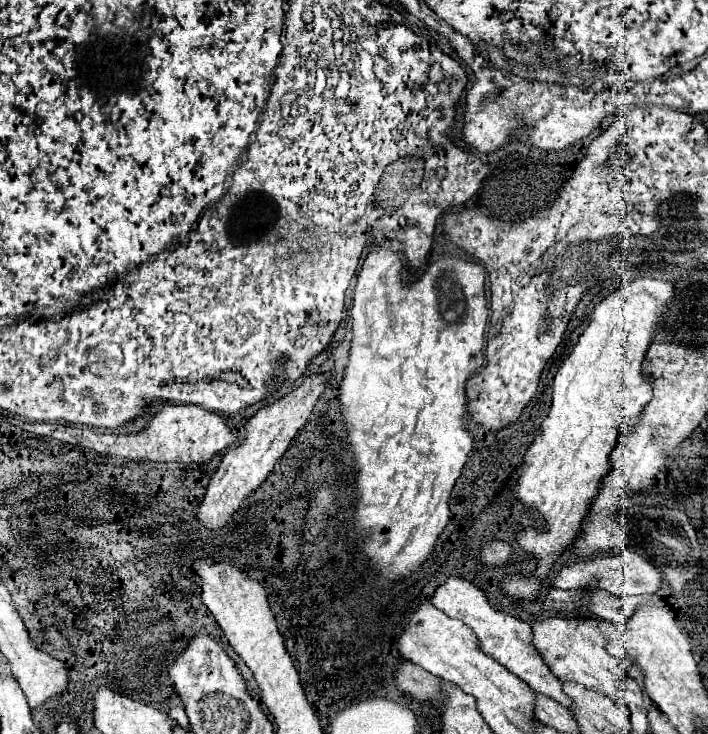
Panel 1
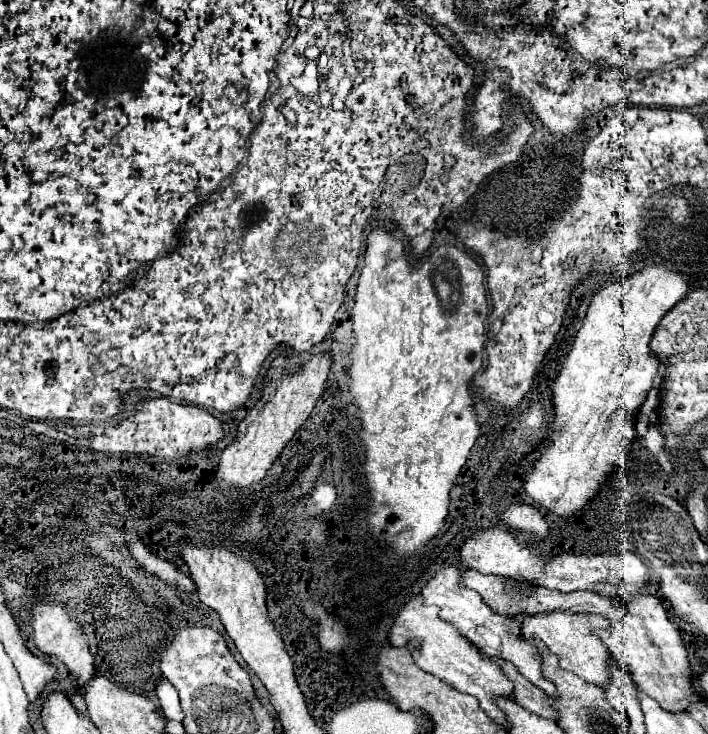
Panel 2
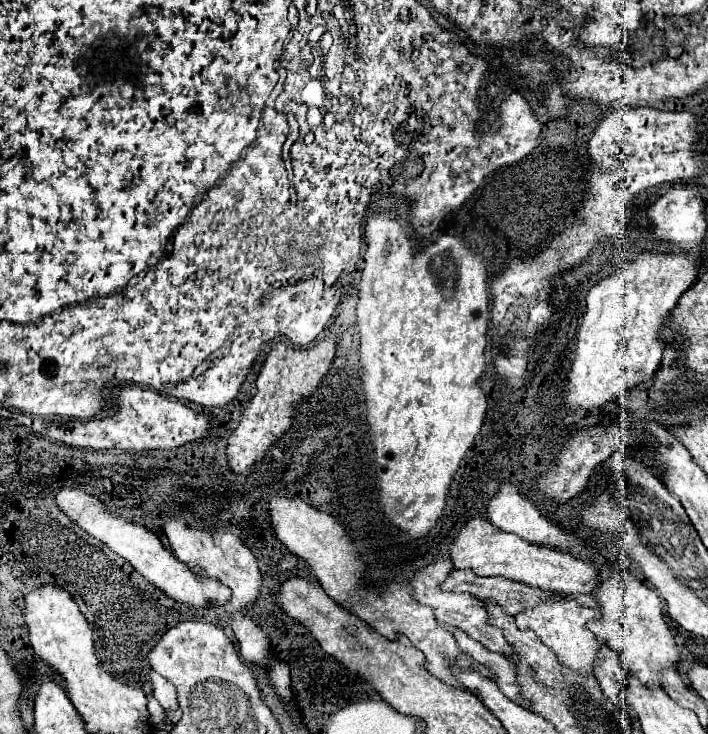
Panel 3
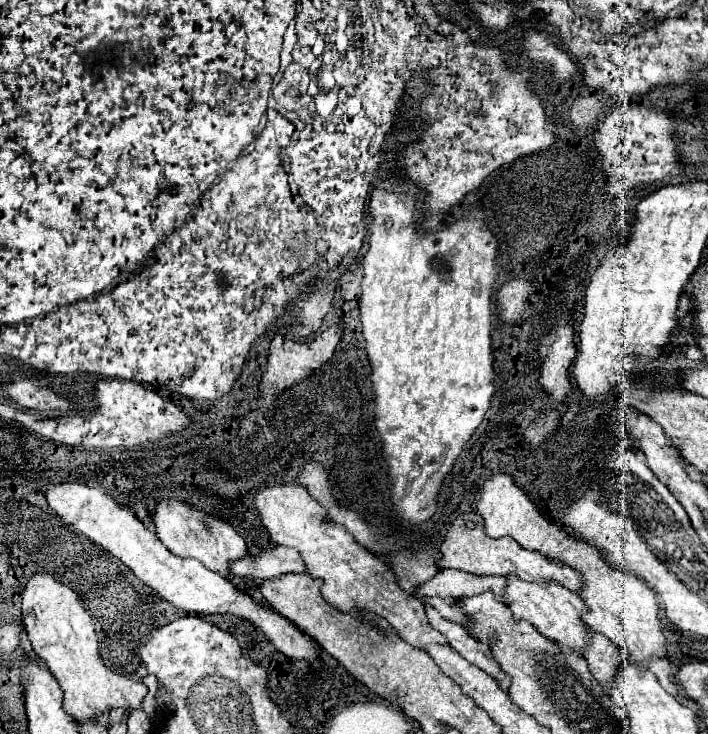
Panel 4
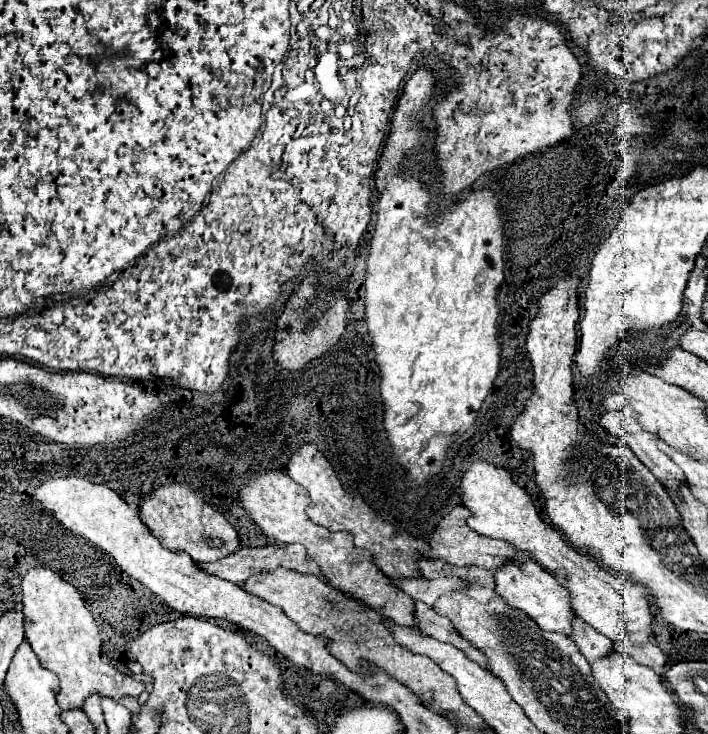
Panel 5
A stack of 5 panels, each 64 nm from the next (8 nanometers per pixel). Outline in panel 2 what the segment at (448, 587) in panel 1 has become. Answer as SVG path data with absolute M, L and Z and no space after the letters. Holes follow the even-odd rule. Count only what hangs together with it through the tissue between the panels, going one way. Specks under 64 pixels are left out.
M446 566L440 568L430 580L428 584L422 588L422 598L424 604L432 604L440 608L440 618L448 620L450 624L454 624L454 628L460 630L460 634L464 634L468 640L472 640L474 646L478 646L484 654L488 656L500 656L504 660L510 660L520 674L530 680L534 686L542 688L546 694L554 694L556 688L552 682L544 680L540 674L540 656L536 654L536 648L532 648L528 642L524 642L520 638L520 622L508 616L500 616L496 612L492 612L484 600L480 596L476 596L474 590L468 588L458 588L458 580L460 580L460 570L456 566Z

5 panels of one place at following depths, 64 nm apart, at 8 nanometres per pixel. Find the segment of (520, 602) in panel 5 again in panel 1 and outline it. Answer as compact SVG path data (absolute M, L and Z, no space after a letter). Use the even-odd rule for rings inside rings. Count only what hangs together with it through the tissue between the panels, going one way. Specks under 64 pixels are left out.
M542 618L530 624L532 640L544 662L560 680L574 680L590 690L602 692L616 700L624 676L630 676L632 662L608 654L606 640L618 636L618 628L600 618Z

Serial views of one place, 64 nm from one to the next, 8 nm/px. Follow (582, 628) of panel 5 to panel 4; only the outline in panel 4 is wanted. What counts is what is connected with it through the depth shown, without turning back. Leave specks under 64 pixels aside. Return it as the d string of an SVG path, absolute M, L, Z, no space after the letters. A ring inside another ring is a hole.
M592 630L590 636L592 636L592 644L588 644L588 652L584 652L584 658L594 678L606 688L616 676L616 670L620 668L624 656L616 650L616 646L606 636L600 636L598 632Z

